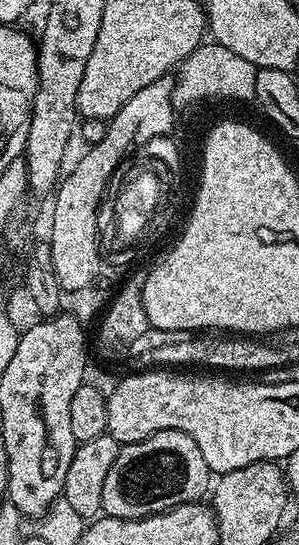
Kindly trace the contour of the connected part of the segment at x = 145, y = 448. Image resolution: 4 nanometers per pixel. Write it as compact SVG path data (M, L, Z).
M164 430L155 432L138 442L126 442L121 447L119 456L115 456L115 464L107 472L107 480L103 480L102 511L111 518L146 518L188 502L201 502L210 493L211 472L207 468L207 460L203 460L203 452L199 452L199 444L187 436L187 432Z

